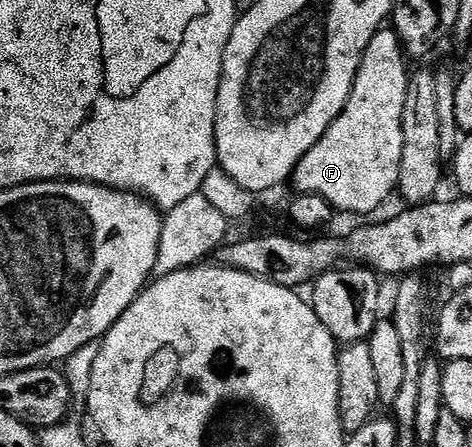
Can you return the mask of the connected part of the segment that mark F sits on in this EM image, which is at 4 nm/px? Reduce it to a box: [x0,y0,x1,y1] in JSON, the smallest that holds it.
[293,29,409,217]

